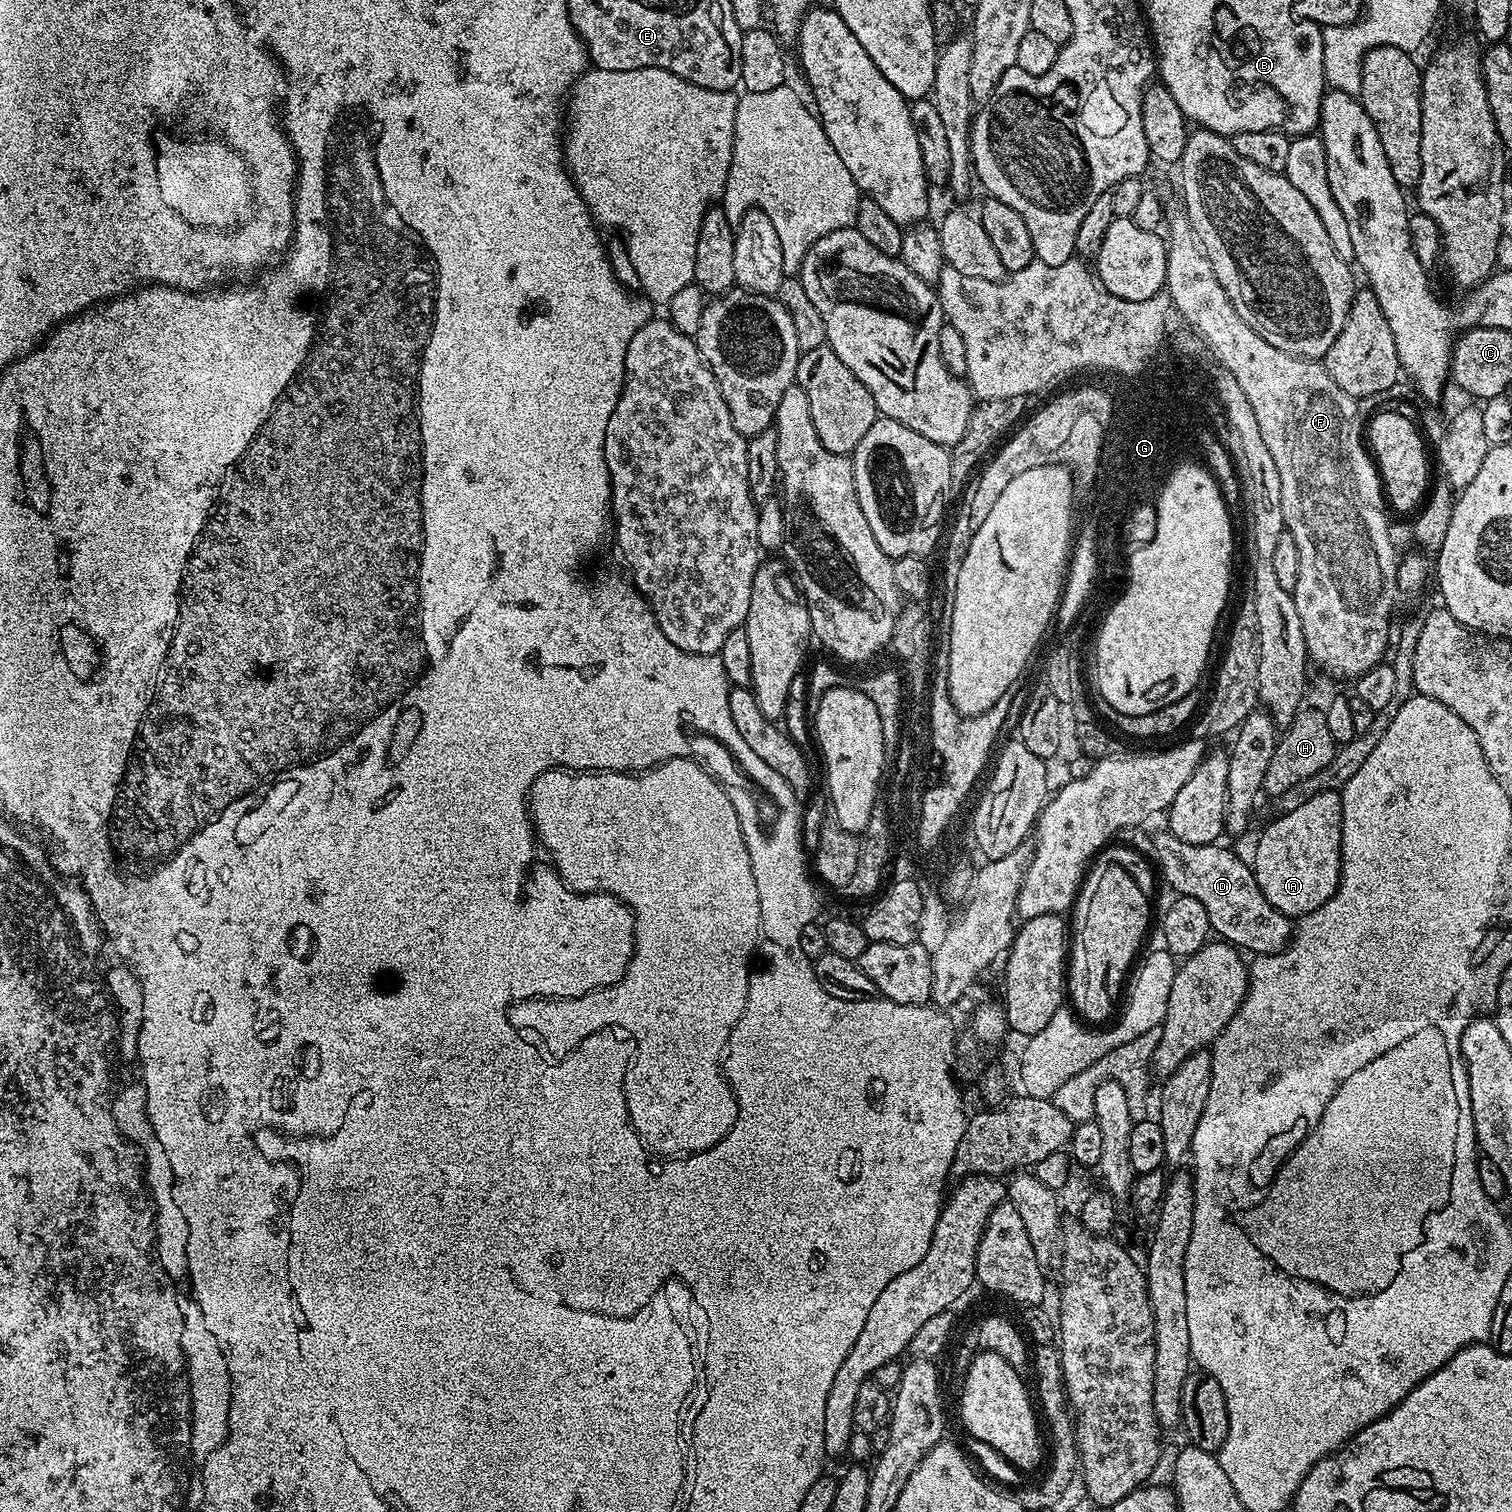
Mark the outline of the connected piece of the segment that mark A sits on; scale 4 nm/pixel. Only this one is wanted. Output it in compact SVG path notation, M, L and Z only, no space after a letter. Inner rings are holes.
M1339 791L1320 792L1309 798L1301 807L1270 825L1266 825L1256 840L1256 857L1250 867L1270 906L1289 918L1309 916L1340 889L1340 851L1342 850L1342 802Z

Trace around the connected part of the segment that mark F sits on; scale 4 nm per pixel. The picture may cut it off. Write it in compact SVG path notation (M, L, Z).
M1177 210L1176 213L1169 215L1166 220L1166 243L1168 246L1168 261L1166 262L1166 291L1168 293L1168 299L1170 301L1171 307L1176 308L1180 311L1180 316L1182 319L1188 323L1187 327L1191 331L1195 332L1197 337L1202 341L1203 347L1205 349L1209 348L1212 353L1210 353L1211 359L1215 361L1217 365L1222 366L1223 371L1232 372L1234 378L1238 378L1238 386L1242 386L1242 390L1246 394L1246 398L1250 400L1250 407L1254 410L1254 418L1258 418L1258 430L1262 430L1262 438L1266 441L1266 450L1270 450L1270 454L1274 458L1274 466L1278 466L1278 482L1282 482L1282 518L1284 519L1284 527L1286 531L1291 534L1294 538L1294 546L1298 546L1298 582L1294 586L1292 591L1292 597L1294 598L1294 606L1298 606L1298 618L1302 618L1302 634L1304 635L1304 641L1306 642L1306 650L1308 651L1309 661L1313 665L1316 664L1324 672L1329 672L1332 676L1337 676L1340 680L1348 680L1348 682L1355 682L1362 674L1366 674L1366 670L1373 668L1375 664L1381 663L1385 659L1384 651L1389 651L1390 645L1388 646L1388 627L1392 624L1392 611L1396 608L1396 596L1398 597L1398 585L1396 583L1396 570L1398 567L1398 555L1396 556L1396 544L1392 541L1392 532L1388 529L1388 516L1384 513L1384 508L1386 509L1386 497L1384 494L1383 487L1380 482L1380 473L1376 471L1376 462L1372 459L1367 447L1366 447L1366 436L1362 431L1362 415L1359 412L1359 406L1357 404L1357 399L1351 397L1350 394L1344 393L1341 389L1338 388L1337 383L1334 382L1333 378L1330 378L1330 374L1324 369L1323 363L1314 361L1314 360L1304 360L1300 356L1291 356L1286 354L1286 350L1278 350L1278 346L1270 346L1270 342L1266 342L1266 338L1262 338L1258 333L1252 329L1250 326L1246 326L1246 322L1242 322L1242 318L1238 314L1238 310L1234 310L1234 306L1230 302L1230 298L1226 298L1226 290L1222 290L1222 282L1218 282L1218 277L1214 274L1214 266L1210 266L1210 258L1206 258L1204 253L1204 248L1200 245L1200 239L1198 234L1194 234L1194 226L1188 221L1187 215L1183 211Z

